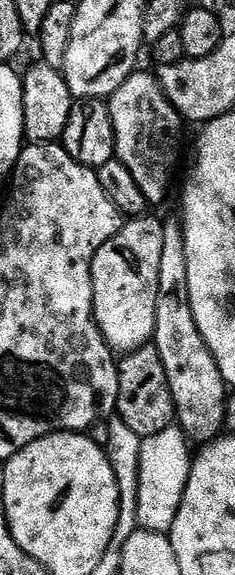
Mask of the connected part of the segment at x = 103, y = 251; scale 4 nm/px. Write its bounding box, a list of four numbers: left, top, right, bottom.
[92,214,164,354]

